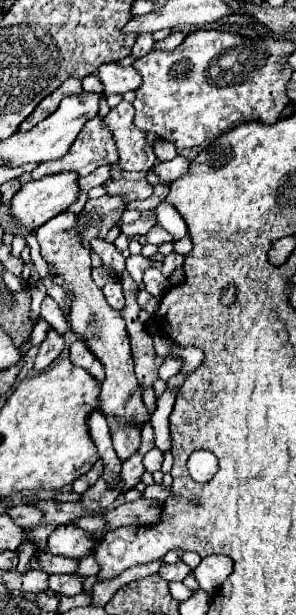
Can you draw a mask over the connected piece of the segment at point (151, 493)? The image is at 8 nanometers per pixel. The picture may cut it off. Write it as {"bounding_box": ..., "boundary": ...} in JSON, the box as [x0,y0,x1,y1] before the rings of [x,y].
{"bounding_box":[142,484,171,503],"boundary":[[[158,484],[147,486],[142,493],[143,499],[159,500],[162,503],[165,502],[169,496],[171,496],[171,489],[163,488]]]}

